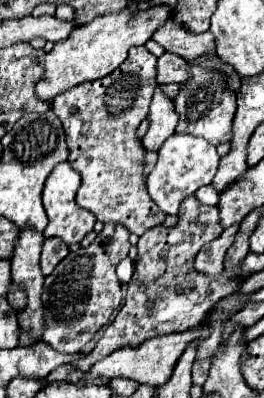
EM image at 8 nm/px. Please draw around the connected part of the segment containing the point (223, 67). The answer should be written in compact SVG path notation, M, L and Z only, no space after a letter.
M170 18L162 28L156 30L156 34L152 36L152 40L156 40L158 44L162 44L164 50L182 56L188 62L196 62L200 66L218 66L220 72L230 74L230 86L238 92L238 88L240 88L240 76L232 70L232 66L228 66L226 62L222 62L214 54L216 42L214 42L214 38L212 38L210 32L192 34L186 28L182 28L180 24L176 24L174 18Z

